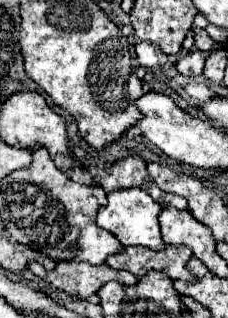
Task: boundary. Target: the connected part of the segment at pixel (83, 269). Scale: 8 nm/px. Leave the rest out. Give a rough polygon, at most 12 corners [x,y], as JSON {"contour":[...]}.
{"contour":[[59,260],[45,278],[65,294],[87,298],[103,284],[137,284],[127,270]]}

